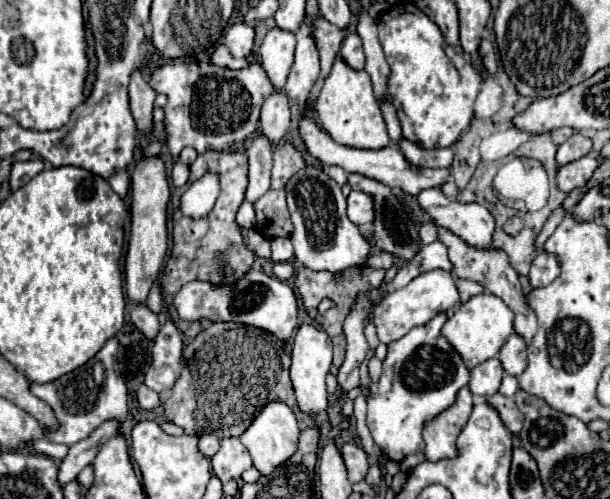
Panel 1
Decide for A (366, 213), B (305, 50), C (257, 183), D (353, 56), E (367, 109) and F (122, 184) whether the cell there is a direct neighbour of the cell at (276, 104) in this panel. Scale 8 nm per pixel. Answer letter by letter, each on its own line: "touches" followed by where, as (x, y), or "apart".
A: apart
B: touches (287, 96)
C: touches (267, 138)
D: apart
E: apart
F: apart

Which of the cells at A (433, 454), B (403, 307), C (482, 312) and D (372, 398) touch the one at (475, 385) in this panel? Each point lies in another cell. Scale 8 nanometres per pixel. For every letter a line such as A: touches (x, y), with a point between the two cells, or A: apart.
A: touches (471, 392)
B: apart
C: touches (483, 362)
D: touches (469, 378)

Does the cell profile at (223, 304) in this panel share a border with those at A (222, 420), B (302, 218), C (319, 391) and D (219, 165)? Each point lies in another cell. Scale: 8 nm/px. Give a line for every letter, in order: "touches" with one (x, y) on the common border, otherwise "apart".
A: touches (249, 325)
B: apart
C: touches (293, 334)
D: touches (209, 283)

